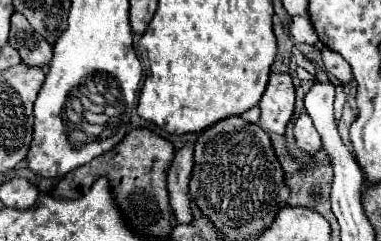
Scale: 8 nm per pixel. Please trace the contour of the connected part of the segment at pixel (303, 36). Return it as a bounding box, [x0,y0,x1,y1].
[288,16,319,45]

